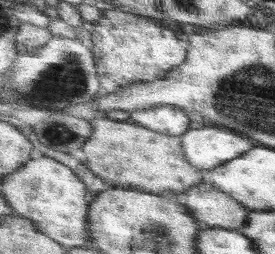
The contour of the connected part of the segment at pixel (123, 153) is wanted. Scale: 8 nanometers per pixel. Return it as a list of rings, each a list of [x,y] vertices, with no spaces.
[[[104,115],[92,121],[95,128],[83,151],[87,165],[116,187],[143,189],[158,194],[181,193],[204,182],[202,168],[188,162],[183,138],[152,130],[134,120],[116,122]]]

